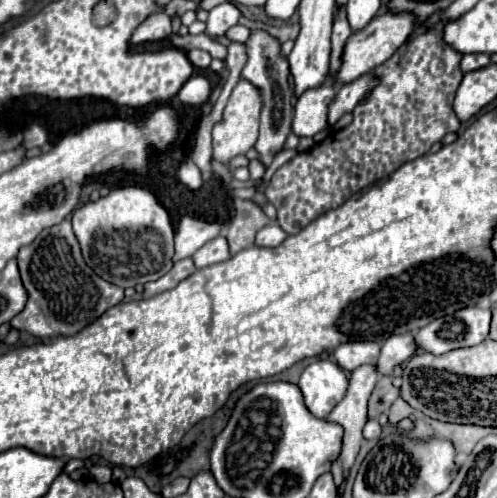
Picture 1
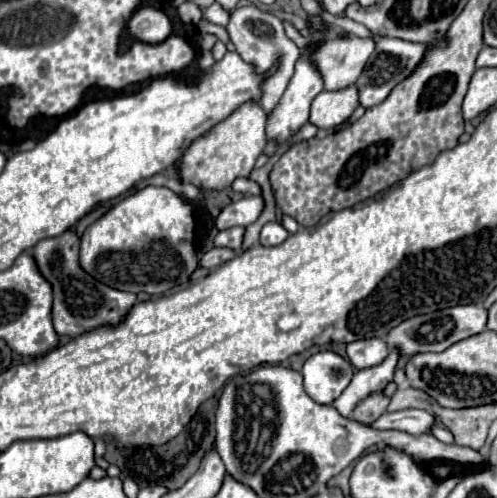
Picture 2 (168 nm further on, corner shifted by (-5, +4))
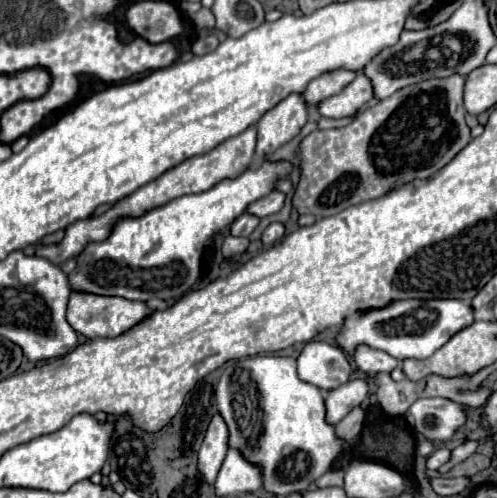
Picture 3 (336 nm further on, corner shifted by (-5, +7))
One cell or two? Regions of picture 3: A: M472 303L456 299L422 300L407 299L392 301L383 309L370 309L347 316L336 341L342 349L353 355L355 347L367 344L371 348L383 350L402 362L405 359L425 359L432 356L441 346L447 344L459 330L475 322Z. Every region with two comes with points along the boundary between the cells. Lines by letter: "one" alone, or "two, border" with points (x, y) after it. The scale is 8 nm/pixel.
A: one

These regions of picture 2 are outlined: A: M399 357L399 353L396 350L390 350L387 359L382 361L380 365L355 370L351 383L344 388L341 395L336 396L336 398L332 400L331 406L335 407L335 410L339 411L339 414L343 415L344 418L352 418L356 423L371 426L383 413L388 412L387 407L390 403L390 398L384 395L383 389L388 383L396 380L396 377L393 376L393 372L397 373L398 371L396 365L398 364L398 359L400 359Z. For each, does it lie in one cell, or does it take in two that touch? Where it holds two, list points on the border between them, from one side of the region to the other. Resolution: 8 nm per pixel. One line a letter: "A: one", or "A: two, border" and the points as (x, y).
A: two, border (382, 391), (369, 394), (349, 414), (350, 417)

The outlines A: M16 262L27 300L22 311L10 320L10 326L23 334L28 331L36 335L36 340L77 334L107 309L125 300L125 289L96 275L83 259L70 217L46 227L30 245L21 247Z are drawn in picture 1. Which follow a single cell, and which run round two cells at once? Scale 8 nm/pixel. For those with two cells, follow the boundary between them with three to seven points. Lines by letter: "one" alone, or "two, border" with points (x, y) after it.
A: one

